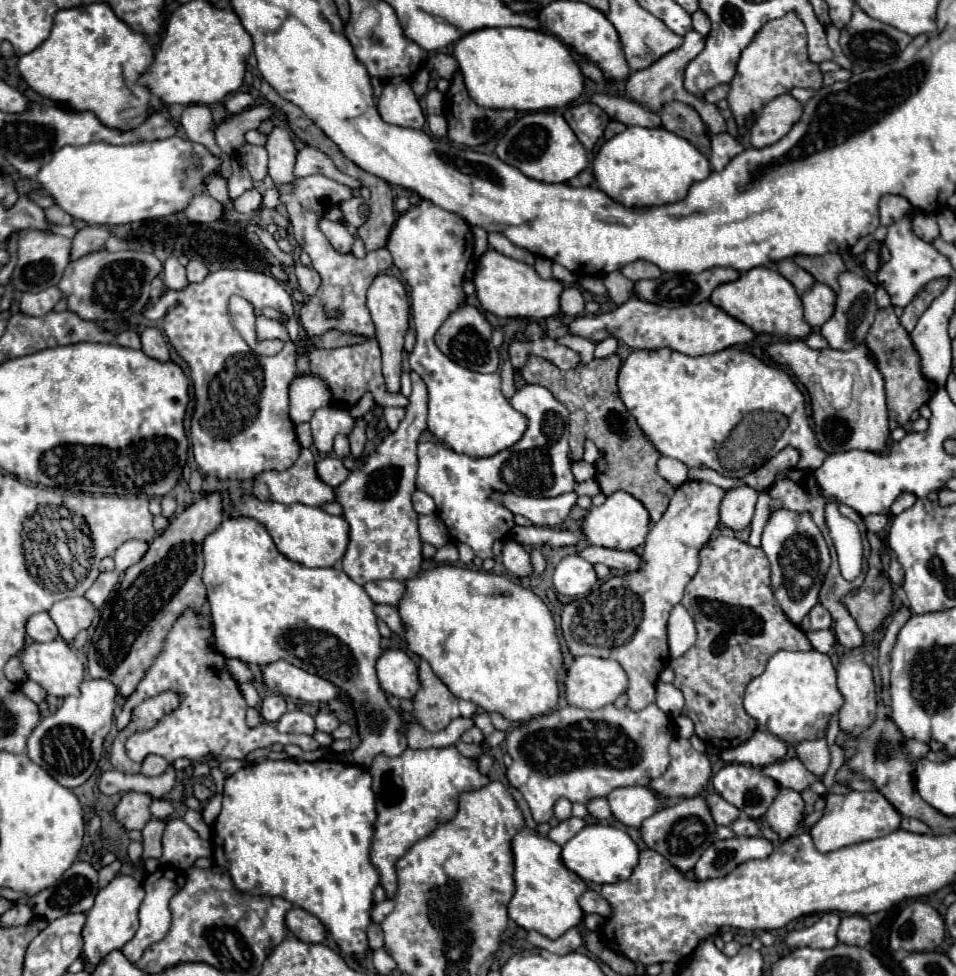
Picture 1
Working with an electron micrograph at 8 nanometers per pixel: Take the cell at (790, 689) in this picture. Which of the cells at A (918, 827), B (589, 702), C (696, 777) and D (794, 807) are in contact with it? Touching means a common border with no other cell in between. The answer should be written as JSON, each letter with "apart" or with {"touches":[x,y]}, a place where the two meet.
{"A":"apart","B":"apart","C":"apart","D":"apart"}

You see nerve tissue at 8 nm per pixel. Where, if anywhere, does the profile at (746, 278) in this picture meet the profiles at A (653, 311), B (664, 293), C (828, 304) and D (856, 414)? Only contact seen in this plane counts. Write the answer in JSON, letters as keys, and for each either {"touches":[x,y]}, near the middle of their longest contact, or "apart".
{"A":{"touches":[734,318]},"B":{"touches":[723,283]},"C":{"touches":[803,313]},"D":{"touches":[789,340]}}

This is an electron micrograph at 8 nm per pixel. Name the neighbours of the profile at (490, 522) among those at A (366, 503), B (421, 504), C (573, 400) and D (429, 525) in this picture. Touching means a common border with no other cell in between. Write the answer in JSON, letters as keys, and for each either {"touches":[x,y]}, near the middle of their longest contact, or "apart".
{"A":{"touches":[417,467]},"B":{"touches":[429,496]},"C":{"touches":[559,402]},"D":{"touches":[444,525]}}

